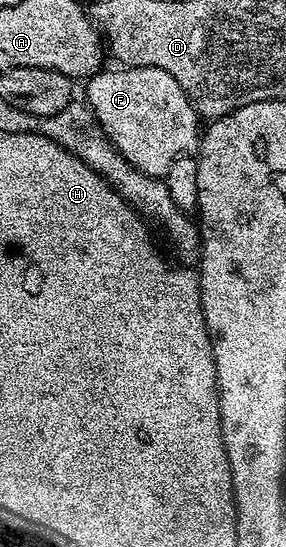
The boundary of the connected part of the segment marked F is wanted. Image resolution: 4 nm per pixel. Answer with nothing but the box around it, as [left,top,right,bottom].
[85,67,201,179]

